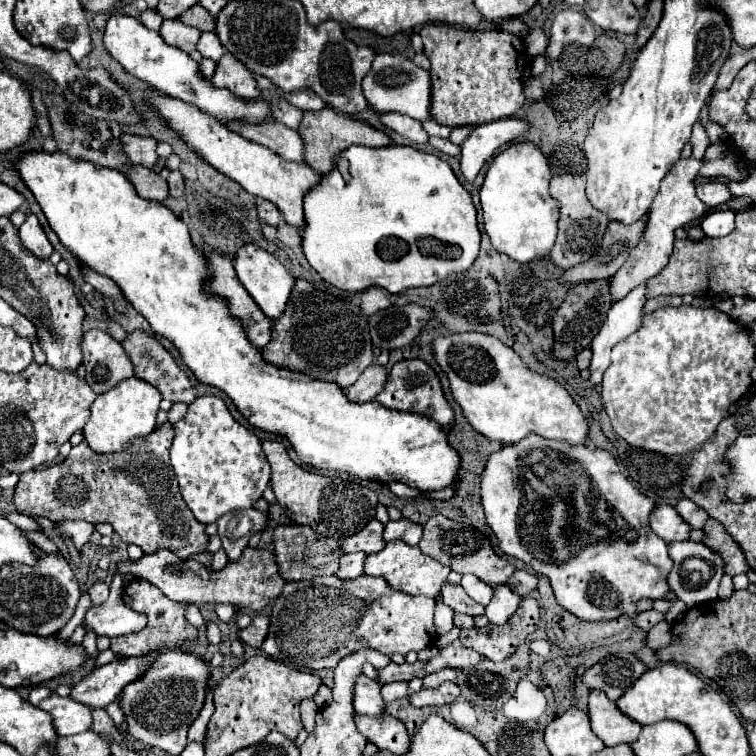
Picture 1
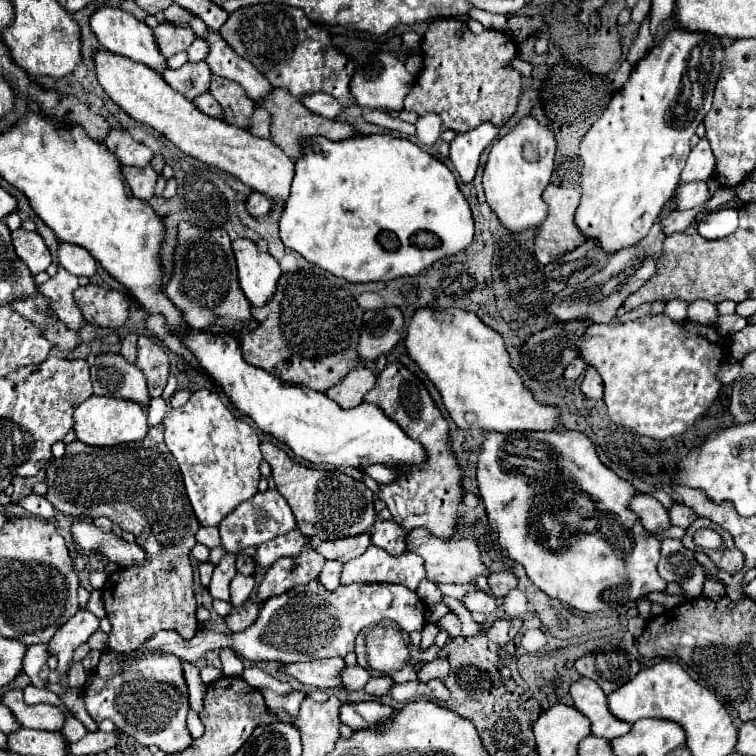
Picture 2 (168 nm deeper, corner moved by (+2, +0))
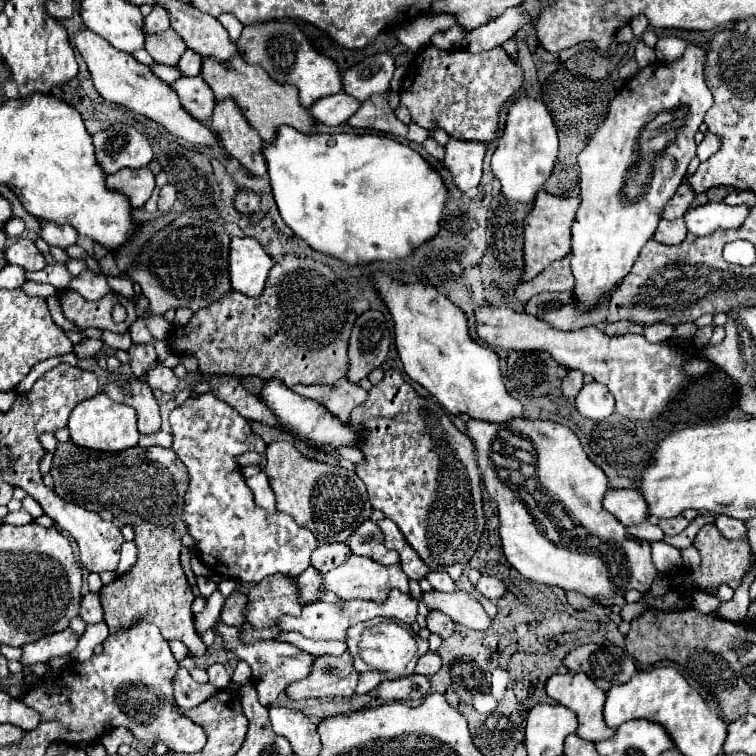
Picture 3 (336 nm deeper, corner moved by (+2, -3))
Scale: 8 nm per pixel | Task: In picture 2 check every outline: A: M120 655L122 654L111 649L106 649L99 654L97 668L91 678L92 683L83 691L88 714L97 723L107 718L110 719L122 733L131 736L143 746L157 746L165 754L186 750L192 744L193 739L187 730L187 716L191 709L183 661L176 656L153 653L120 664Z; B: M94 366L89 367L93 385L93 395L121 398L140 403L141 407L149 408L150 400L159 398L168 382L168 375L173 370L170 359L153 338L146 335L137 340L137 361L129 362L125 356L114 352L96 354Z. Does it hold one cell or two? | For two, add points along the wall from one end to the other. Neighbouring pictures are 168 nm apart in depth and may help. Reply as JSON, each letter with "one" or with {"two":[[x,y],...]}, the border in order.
{"A":"one","B":{"two":[[134,363],[143,373],[150,399]]}}

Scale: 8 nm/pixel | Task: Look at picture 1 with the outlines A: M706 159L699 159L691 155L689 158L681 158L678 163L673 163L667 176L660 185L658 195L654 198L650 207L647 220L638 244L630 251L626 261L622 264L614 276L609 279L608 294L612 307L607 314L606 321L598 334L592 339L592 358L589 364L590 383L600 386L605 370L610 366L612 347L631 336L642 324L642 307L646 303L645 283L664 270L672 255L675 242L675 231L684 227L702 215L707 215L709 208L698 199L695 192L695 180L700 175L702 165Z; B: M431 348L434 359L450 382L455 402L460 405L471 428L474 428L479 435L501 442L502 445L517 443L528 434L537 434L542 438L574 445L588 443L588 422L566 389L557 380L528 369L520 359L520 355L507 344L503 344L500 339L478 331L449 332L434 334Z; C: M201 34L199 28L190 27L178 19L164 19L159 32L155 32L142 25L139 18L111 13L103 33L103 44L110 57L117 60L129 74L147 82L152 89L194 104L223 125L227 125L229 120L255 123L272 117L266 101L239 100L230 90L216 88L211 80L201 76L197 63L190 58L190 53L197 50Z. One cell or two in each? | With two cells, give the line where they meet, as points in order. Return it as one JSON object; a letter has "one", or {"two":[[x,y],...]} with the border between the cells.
{"A":{"two":[[644,284],[636,286],[622,299],[612,303]]},"B":"one","C":{"two":[[159,32],[159,35],[167,43],[174,45],[189,55]]}}

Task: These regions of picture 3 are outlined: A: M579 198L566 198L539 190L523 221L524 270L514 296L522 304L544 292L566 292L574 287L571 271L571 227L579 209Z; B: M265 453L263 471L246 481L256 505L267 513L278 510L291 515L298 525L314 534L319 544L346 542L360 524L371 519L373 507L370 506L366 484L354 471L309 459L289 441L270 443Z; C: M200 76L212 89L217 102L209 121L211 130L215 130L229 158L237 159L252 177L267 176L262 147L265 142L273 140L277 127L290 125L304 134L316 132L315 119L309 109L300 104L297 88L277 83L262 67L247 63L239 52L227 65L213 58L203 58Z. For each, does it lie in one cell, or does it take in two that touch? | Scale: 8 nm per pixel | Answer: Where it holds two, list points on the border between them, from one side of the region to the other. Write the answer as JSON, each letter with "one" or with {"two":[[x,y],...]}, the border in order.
{"A":{"two":[[570,254],[550,262],[532,278],[519,284]]},"B":{"two":[[263,471],[274,495],[276,510]]},"C":{"two":[[216,101],[223,98],[231,98],[247,122],[265,141]]}}

